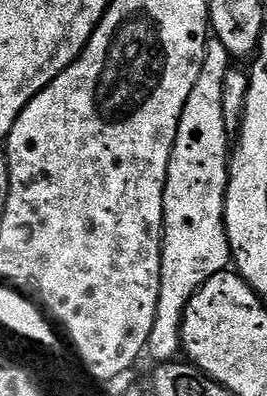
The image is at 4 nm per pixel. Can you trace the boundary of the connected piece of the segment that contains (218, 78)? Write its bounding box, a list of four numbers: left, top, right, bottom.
[146,36,233,363]

